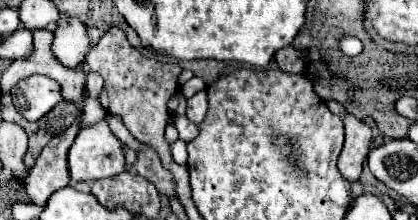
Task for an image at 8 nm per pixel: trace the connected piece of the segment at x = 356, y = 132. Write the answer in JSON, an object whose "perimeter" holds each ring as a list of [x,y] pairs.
{"perimeter":[[[327,100],[325,104],[331,112],[339,114],[345,124],[345,146],[337,160],[337,168],[347,180],[359,180],[361,166],[369,152],[371,128],[363,120],[357,120],[353,114],[349,114],[343,104],[339,104],[335,100]]]}

